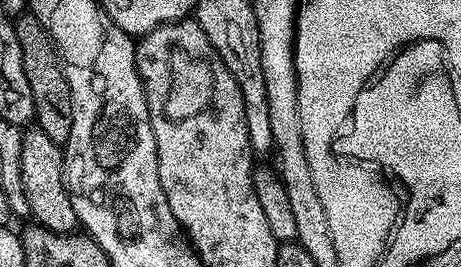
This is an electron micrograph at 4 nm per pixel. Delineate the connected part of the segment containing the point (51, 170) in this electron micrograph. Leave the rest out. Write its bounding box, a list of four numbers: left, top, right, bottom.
[21,125,78,235]

